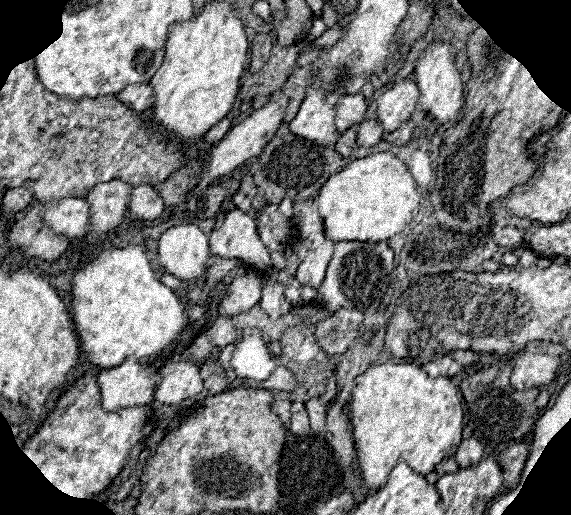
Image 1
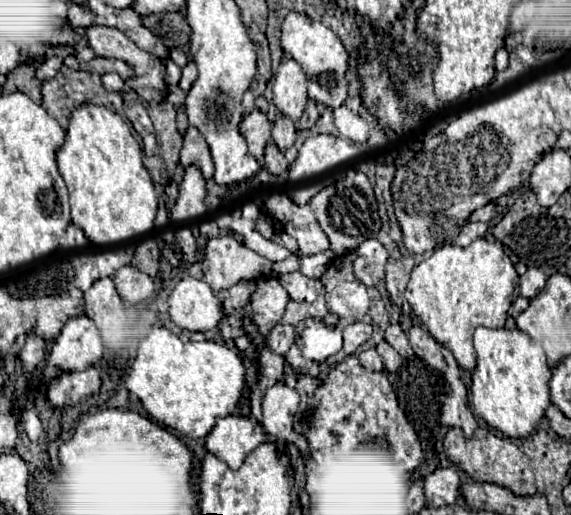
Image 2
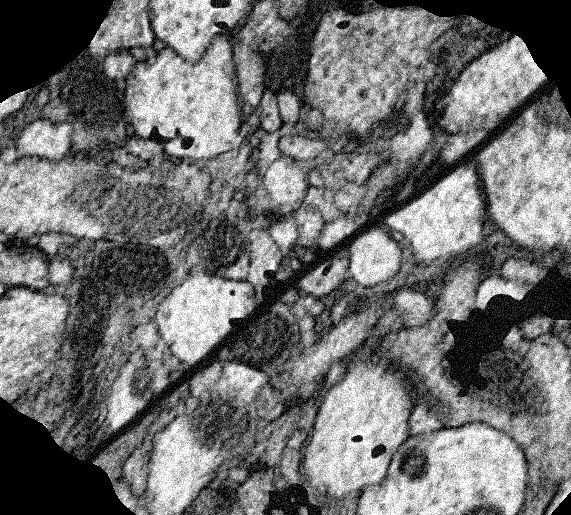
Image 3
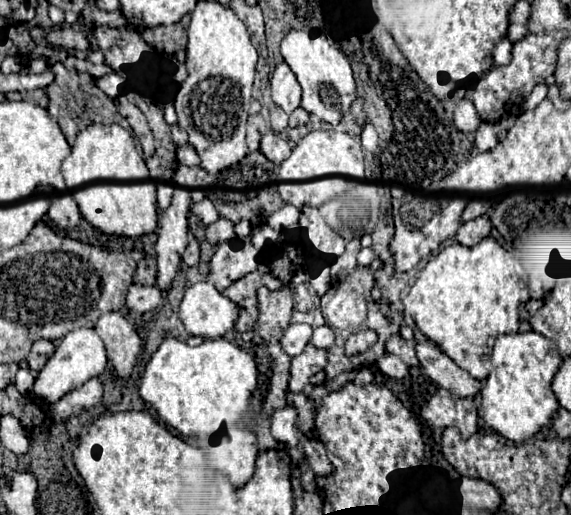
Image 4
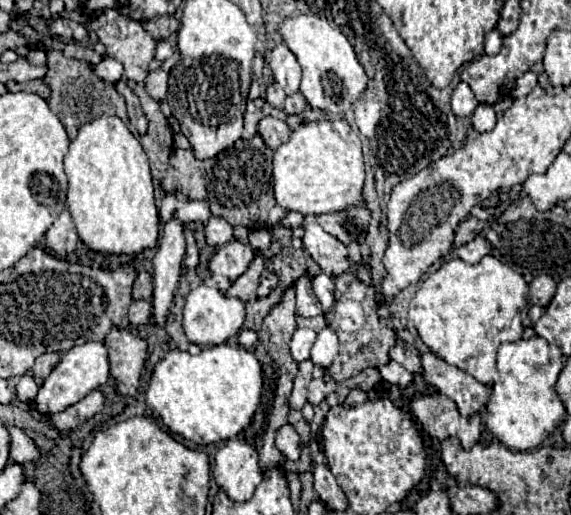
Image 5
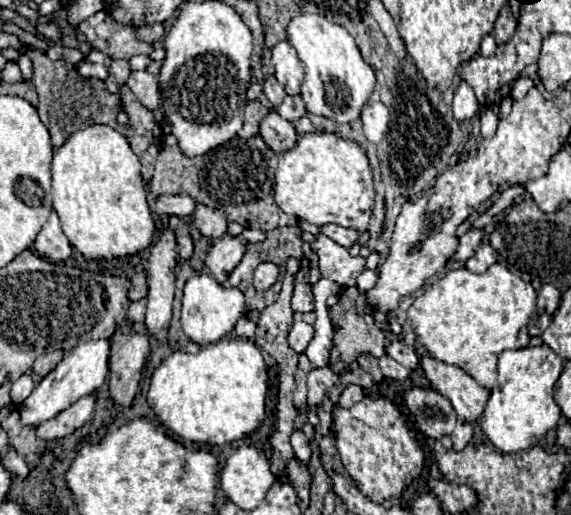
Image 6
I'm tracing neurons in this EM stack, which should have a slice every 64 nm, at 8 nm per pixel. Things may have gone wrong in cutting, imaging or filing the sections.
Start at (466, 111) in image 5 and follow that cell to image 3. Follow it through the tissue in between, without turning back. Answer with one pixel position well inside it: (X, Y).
(61, 270)

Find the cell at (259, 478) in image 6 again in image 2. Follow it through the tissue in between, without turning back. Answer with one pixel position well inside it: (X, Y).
(234, 437)

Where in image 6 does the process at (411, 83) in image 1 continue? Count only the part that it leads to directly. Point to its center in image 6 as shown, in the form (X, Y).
(289, 71)

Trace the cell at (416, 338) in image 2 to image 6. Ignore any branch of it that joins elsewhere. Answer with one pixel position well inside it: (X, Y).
(468, 399)

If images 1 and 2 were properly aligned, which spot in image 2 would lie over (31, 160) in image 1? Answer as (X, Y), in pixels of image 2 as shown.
(16, 311)

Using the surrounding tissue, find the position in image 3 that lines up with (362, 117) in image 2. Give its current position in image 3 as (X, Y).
(138, 342)

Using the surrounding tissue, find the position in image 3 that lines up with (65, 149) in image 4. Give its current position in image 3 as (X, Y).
(367, 488)

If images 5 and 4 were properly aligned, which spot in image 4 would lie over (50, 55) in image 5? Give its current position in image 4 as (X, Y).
(50, 64)

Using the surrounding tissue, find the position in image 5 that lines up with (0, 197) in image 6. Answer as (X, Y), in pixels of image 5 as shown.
(14, 193)

